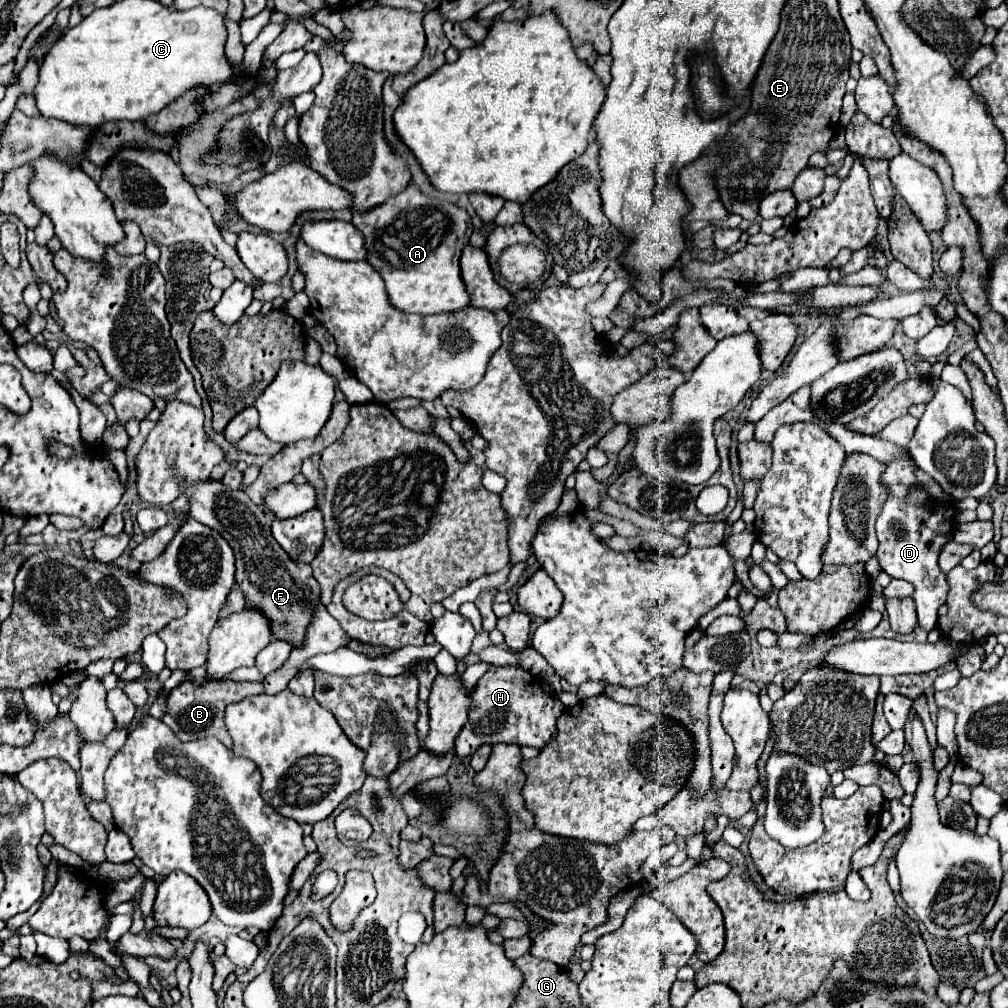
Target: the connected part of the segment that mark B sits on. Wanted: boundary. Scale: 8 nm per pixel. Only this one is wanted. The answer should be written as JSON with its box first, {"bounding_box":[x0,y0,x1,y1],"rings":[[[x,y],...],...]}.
{"bounding_box":[163,681,263,747],"rings":[[[183,681],[177,685],[167,699],[167,715],[163,721],[175,731],[175,735],[181,741],[191,741],[191,739],[203,739],[203,737],[217,737],[225,747],[231,747],[233,741],[227,733],[225,727],[225,707],[231,703],[237,703],[249,695],[259,695],[263,693],[263,685],[259,681]]]}

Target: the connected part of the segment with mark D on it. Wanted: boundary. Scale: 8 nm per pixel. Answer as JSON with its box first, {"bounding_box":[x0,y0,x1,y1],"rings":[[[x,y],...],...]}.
{"bounding_box":[875,461,955,631],"rings":[[[911,461],[887,463],[887,469],[883,471],[883,483],[889,485],[891,495],[889,495],[887,503],[883,505],[883,509],[877,517],[877,525],[875,525],[877,539],[879,539],[879,549],[877,549],[879,565],[891,577],[913,583],[913,587],[915,587],[913,601],[917,607],[919,627],[925,631],[933,631],[937,627],[937,611],[945,603],[945,597],[949,591],[945,573],[941,573],[941,569],[937,565],[937,555],[939,555],[941,547],[951,539],[953,515],[955,515],[953,505],[937,503],[935,509],[931,509],[931,511],[925,507],[909,505],[908,489],[917,483]]]}

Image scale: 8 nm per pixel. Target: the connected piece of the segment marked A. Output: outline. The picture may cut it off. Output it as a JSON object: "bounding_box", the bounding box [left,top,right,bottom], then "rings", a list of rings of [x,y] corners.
{"bounding_box":[351,183,471,313],"rings":[[[409,183],[405,191],[397,193],[397,197],[389,197],[385,205],[377,205],[377,209],[369,209],[365,213],[353,213],[351,223],[363,233],[365,247],[367,247],[367,261],[373,267],[381,267],[379,273],[385,281],[389,301],[393,307],[407,311],[407,313],[449,313],[459,311],[469,305],[469,293],[465,293],[465,285],[461,281],[461,265],[459,265],[459,251],[463,251],[467,243],[467,225],[471,225],[469,213],[449,201],[435,199],[423,193],[415,183]]]}

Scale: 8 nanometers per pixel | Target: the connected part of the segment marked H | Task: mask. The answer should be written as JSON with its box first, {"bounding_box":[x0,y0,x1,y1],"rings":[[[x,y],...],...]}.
{"bounding_box":[455,665,565,757],"rings":[[[521,665],[491,667],[477,681],[471,699],[473,699],[473,703],[471,703],[471,711],[469,711],[469,721],[455,739],[455,751],[461,757],[471,755],[479,745],[485,745],[485,743],[491,743],[491,745],[493,743],[515,743],[515,745],[529,745],[535,749],[543,749],[545,745],[549,745],[549,741],[553,741],[553,737],[557,737],[557,725],[555,723],[565,709],[565,705],[559,699],[555,699],[551,693],[545,693],[541,683]]]}

